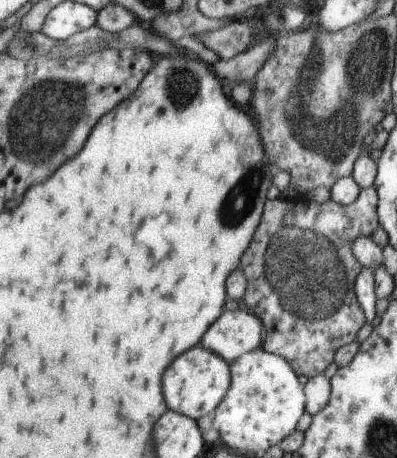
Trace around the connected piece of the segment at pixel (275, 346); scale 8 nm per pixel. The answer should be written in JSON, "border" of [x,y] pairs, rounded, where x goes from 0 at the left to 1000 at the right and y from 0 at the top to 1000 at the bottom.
{"border":[[[942,406],[909,413],[899,437],[879,448],[834,434],[801,443],[766,428],[673,434],[668,441],[657,489],[607,559],[602,585],[622,609],[610,666],[657,697],[665,721],[660,758],[718,782],[748,821],[788,825],[816,817],[844,786],[846,769],[894,745],[899,725],[924,701],[889,629],[914,581],[894,563],[884,537],[909,515],[935,517],[955,493],[950,450],[952,428]]]}

